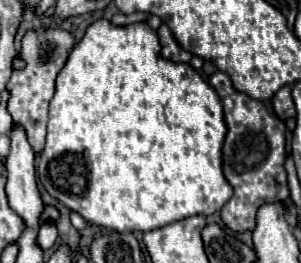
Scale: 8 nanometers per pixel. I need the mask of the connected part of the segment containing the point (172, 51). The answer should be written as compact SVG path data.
M161 23L161 27L157 29L157 37L159 37L159 43L161 43L161 55L173 63L189 63L191 59L191 53L183 51L177 41L173 39L169 27L165 23Z

